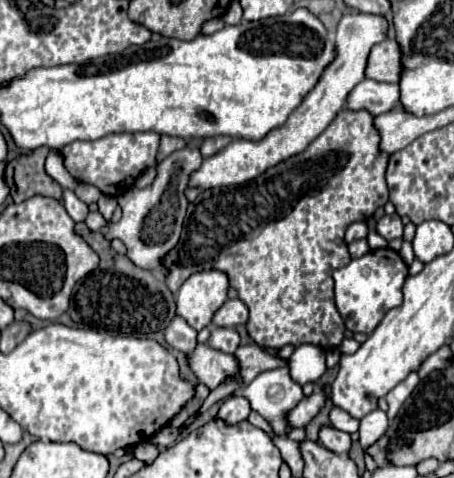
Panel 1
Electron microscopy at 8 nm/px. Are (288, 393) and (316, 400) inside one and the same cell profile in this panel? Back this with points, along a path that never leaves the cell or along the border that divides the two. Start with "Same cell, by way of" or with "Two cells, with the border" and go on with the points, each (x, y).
Two cells, with the border (288, 430), (287, 411), (293, 409), (304, 397)

